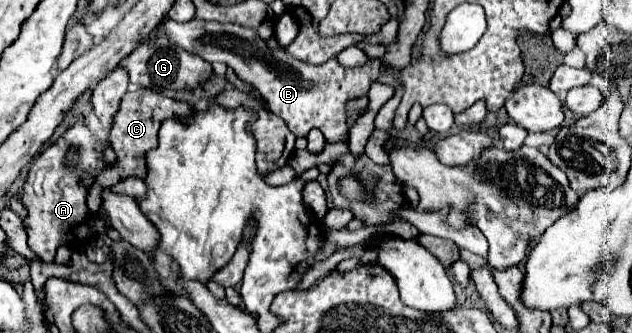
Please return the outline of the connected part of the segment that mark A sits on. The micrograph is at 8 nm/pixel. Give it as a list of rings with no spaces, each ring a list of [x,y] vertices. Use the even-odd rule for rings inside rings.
[[[77,122],[71,126],[55,144],[47,146],[33,162],[29,170],[27,184],[23,186],[23,196],[21,200],[25,202],[29,216],[25,222],[27,230],[27,244],[29,248],[43,260],[43,262],[53,262],[55,252],[61,244],[79,250],[87,246],[93,238],[99,234],[93,232],[93,220],[103,220],[105,222],[105,232],[111,228],[109,216],[105,216],[105,210],[99,208],[97,214],[91,214],[87,208],[87,192],[89,186],[81,182],[81,174],[93,174],[107,168],[107,162],[103,160],[103,150],[111,146],[109,140],[99,140],[93,136],[93,132],[83,124]]]

